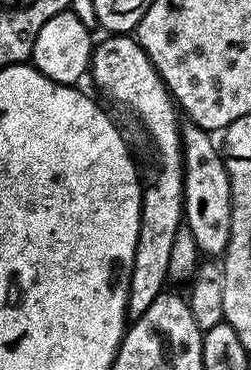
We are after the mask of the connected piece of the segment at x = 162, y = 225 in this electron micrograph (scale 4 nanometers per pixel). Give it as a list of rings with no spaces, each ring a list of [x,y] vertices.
[[[129,34],[105,36],[93,48],[91,79],[113,102],[126,106],[137,117],[139,125],[145,129],[149,142],[153,145],[153,162],[157,171],[147,182],[141,196],[141,223],[139,240],[133,257],[133,267],[129,277],[130,319],[143,316],[151,303],[166,289],[165,277],[173,262],[173,245],[177,233],[183,230],[185,201],[183,200],[183,172],[181,167],[181,128],[179,110],[169,93],[164,80],[157,75],[147,52],[137,43],[136,37]]]

